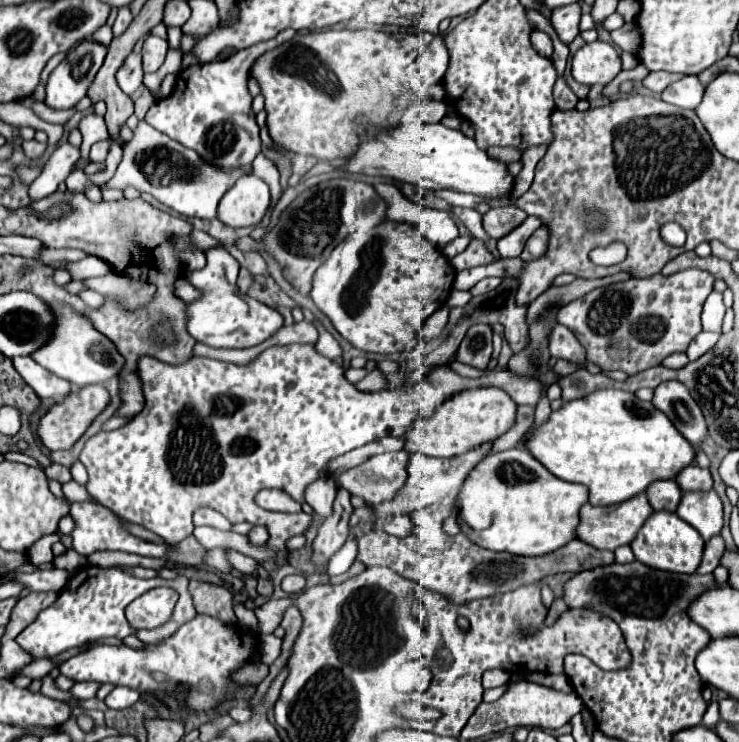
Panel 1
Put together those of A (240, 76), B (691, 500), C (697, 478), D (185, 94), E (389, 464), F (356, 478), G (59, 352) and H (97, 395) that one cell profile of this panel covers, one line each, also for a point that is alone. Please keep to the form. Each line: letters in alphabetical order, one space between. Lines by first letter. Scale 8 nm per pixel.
A D
B
C
E F
G
H

